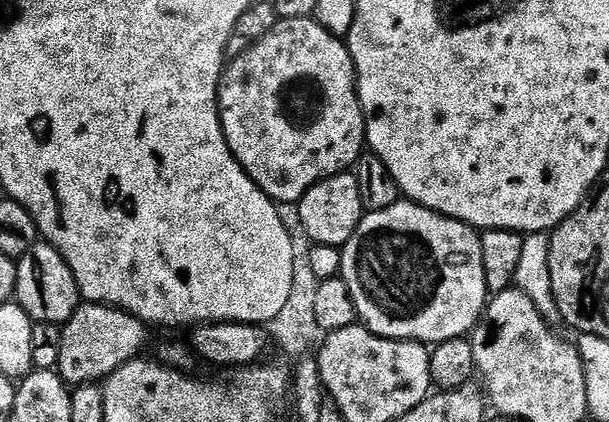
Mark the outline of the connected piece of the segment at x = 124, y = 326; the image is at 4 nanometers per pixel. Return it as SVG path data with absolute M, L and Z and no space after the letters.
M81 303L76 313L63 325L60 333L60 362L58 371L69 386L79 386L93 382L103 382L117 372L124 364L137 359L141 355L140 347L144 344L146 325L137 316L131 316L119 308L109 308L107 304Z

